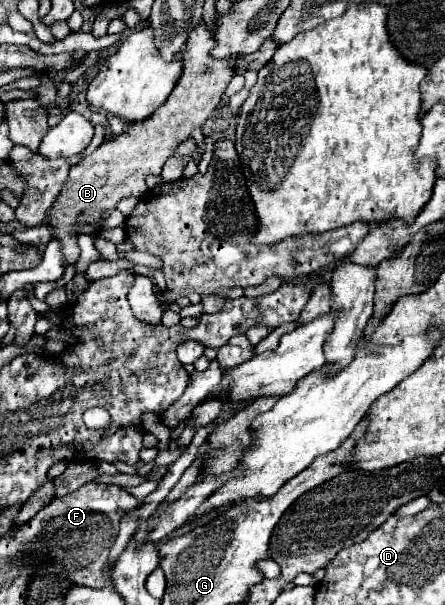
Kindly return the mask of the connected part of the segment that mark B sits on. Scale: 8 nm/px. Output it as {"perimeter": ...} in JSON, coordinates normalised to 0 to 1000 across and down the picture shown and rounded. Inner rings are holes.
{"perimeter":[[[454,40],[422,63],[418,83],[409,86],[409,126],[400,129],[378,165],[337,195],[328,195],[328,202],[292,205],[279,221],[220,241],[202,258],[184,261],[171,274],[157,278],[148,307],[130,321],[108,357],[108,374],[121,377],[117,393],[139,403],[144,440],[166,436],[180,423],[171,390],[184,380],[171,377],[171,370],[184,367],[229,377],[238,347],[256,347],[274,327],[319,324],[333,314],[328,291],[360,288],[369,268],[391,255],[391,248],[427,228],[436,212],[454,212],[490,179],[508,142],[526,126],[521,106],[530,96],[481,99],[472,96],[476,79],[481,53],[467,53],[463,40]]]}

